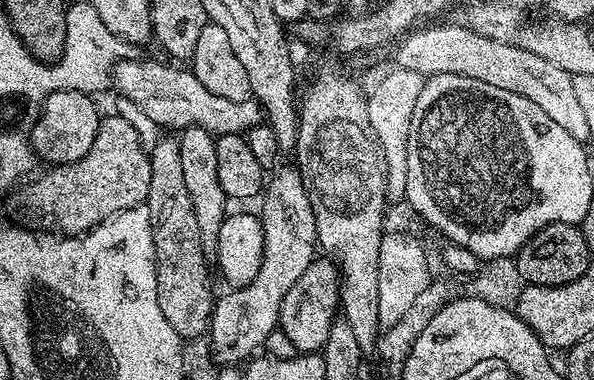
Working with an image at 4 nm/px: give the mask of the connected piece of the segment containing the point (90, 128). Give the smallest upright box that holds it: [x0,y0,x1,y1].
[27,91,103,166]

